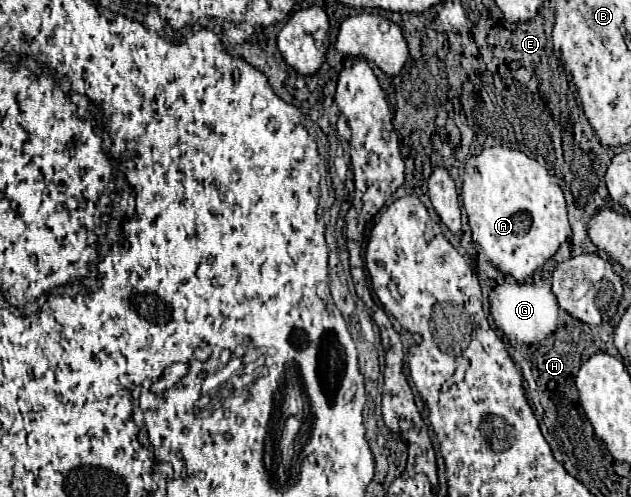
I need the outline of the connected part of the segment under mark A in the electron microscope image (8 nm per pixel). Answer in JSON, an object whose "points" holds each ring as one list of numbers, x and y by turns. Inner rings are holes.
{"points":[[496,146,482,150,482,154,478,156,472,156,464,166,462,206,468,214,472,240,482,246,484,254,500,272,512,276,516,282,530,282,534,270,550,260,560,244,566,242,570,236,566,200,560,186,554,184,552,174,544,166,540,166,536,160,528,158,520,150]]}

